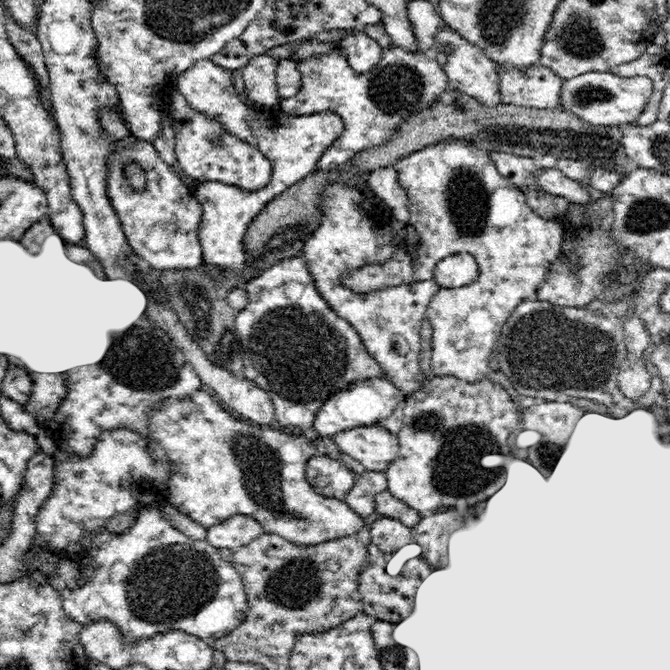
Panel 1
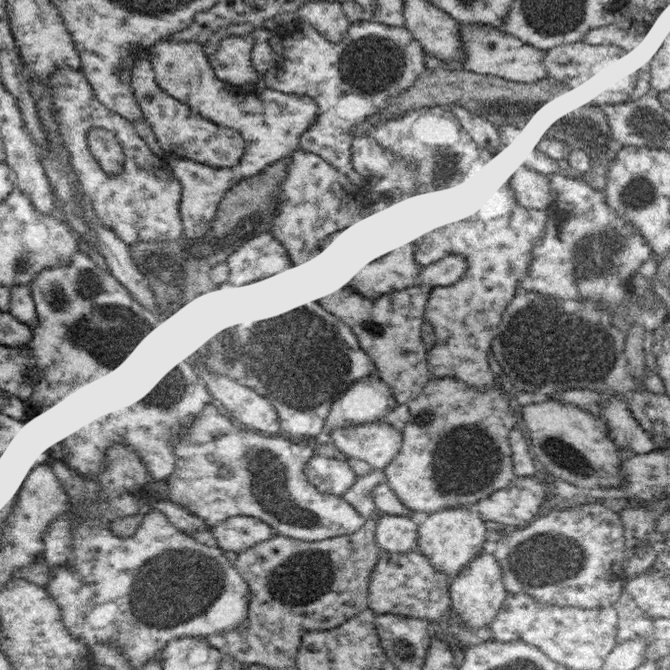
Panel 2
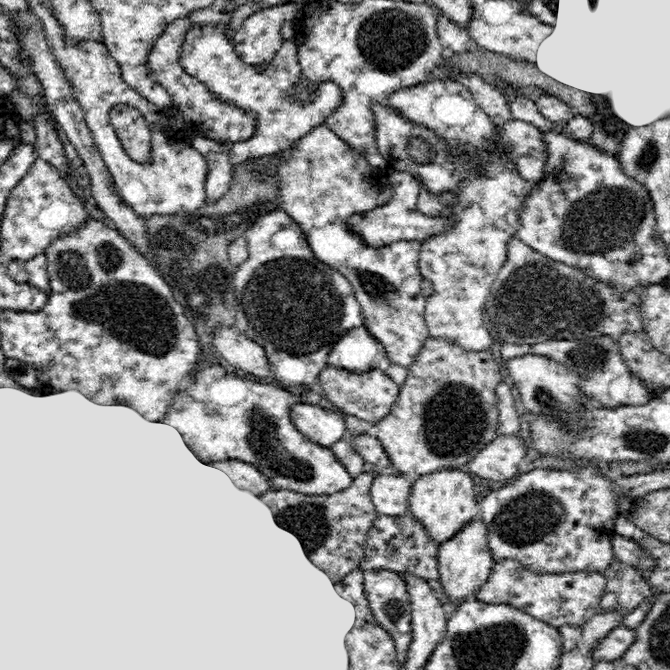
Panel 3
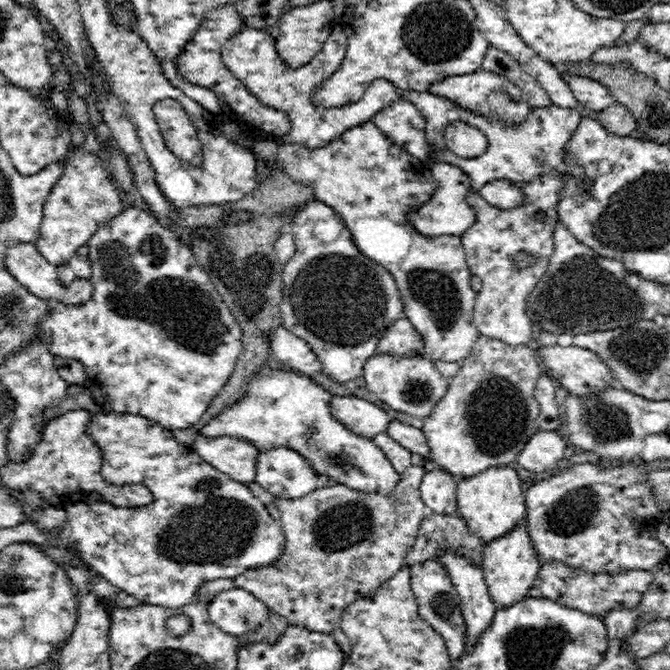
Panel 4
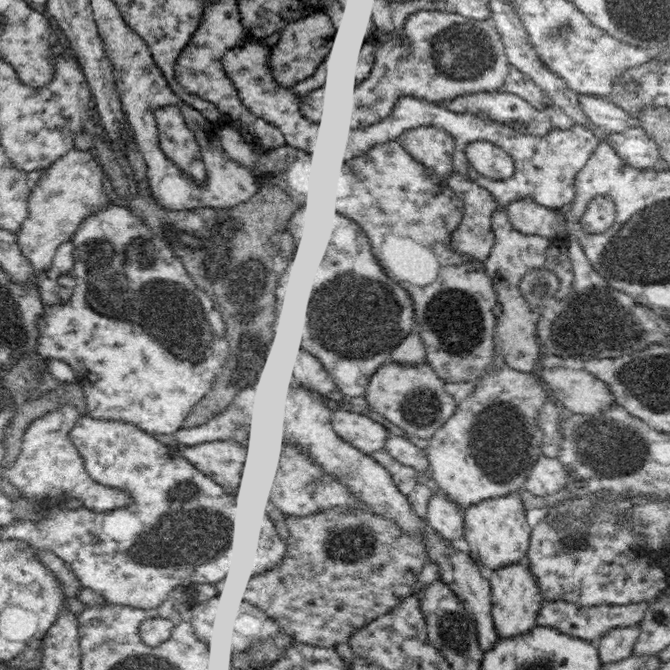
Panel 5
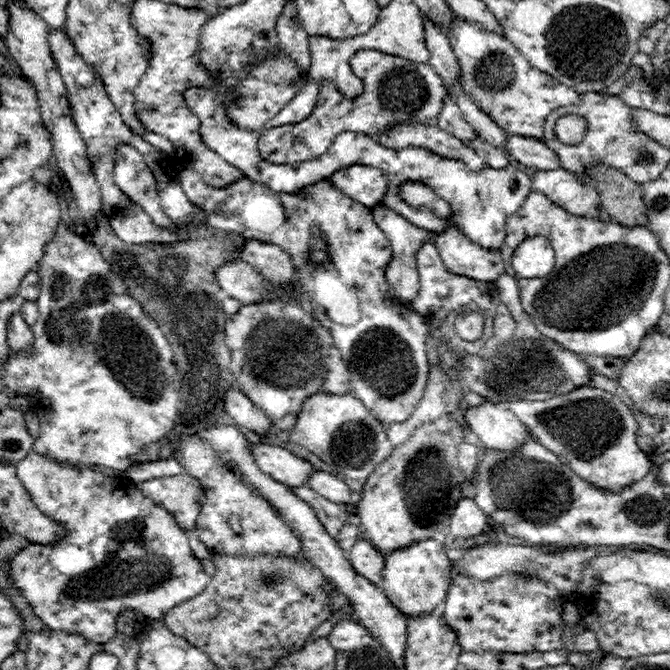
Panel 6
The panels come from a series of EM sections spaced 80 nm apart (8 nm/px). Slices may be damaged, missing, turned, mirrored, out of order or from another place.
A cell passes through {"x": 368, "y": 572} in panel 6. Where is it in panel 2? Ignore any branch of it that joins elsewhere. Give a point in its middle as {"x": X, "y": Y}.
{"x": 396, "y": 533}

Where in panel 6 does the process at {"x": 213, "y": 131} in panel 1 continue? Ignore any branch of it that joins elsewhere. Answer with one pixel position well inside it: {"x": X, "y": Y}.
{"x": 174, "y": 33}

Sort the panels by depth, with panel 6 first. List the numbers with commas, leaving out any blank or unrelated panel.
6, 5, 4, 3, 2, 1

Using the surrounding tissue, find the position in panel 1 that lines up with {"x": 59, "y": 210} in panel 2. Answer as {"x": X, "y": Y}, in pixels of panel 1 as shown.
{"x": 86, "y": 234}

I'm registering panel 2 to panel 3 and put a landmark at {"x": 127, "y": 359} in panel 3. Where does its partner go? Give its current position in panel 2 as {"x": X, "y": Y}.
{"x": 133, "y": 415}

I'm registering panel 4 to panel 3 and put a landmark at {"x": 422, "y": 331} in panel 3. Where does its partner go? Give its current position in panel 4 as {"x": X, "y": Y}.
{"x": 468, "y": 323}

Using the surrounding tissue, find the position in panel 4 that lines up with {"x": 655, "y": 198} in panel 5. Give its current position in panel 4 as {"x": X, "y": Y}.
{"x": 638, "y": 170}

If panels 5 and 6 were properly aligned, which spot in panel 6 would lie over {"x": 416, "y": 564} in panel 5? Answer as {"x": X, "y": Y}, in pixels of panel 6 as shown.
{"x": 332, "y": 599}

